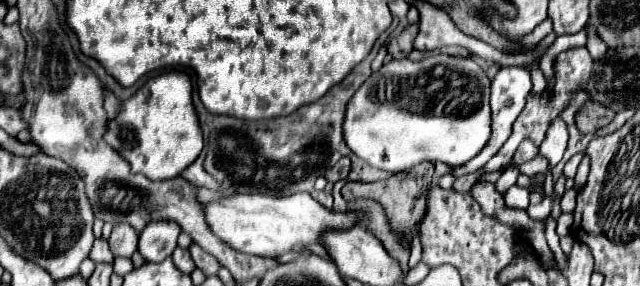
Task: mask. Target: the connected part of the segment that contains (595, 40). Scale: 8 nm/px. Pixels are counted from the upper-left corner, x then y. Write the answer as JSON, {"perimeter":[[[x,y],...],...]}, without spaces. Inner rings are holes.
{"perimeter":[[[587,24],[587,44],[585,46],[593,58],[599,58],[603,56],[603,52],[607,52],[607,46],[603,44],[603,40],[597,36],[597,32],[589,24]]]}

